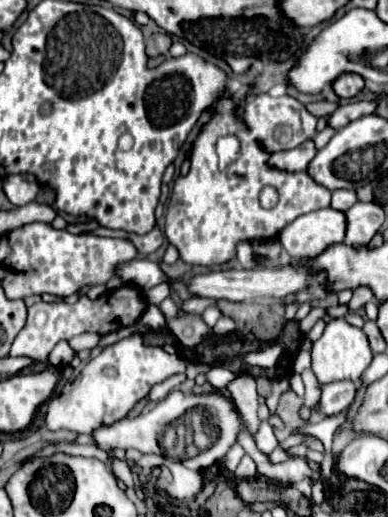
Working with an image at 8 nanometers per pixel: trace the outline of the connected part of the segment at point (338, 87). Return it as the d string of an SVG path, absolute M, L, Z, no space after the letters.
M341 75L341 79L333 81L333 91L341 97L341 99L351 99L355 97L359 91L363 89L363 79L361 75Z

